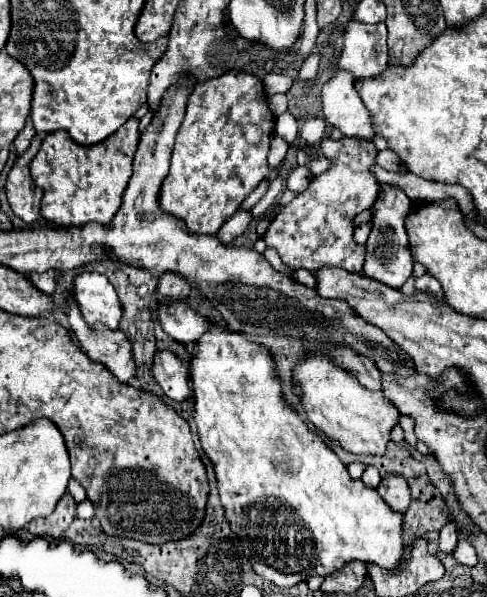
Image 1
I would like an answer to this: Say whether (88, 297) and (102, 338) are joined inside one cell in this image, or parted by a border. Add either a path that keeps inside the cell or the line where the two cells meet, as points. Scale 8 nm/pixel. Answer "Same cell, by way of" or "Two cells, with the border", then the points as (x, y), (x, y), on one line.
Two cells, with the border (73, 301), (78, 304), (82, 316), (89, 325), (103, 324), (109, 329), (120, 329)

